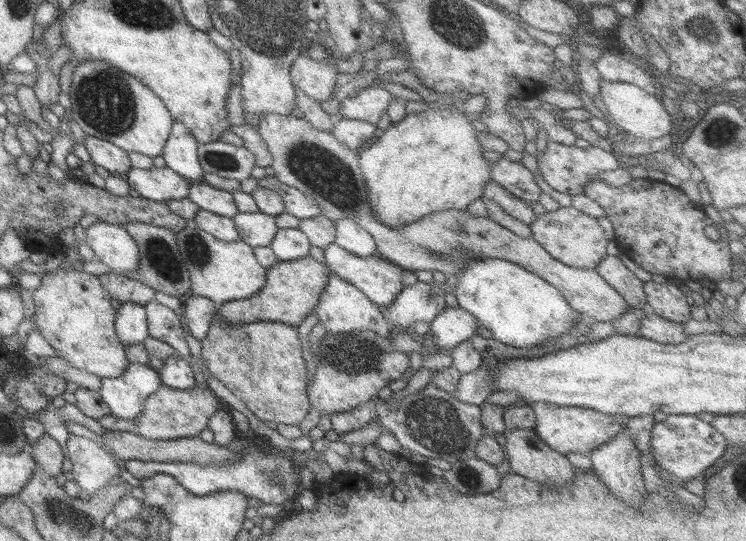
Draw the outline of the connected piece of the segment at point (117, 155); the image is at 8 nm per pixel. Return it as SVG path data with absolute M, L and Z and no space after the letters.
M86 136L83 145L86 147L94 165L101 166L111 175L121 176L132 168L129 160L130 154L107 142L107 140Z

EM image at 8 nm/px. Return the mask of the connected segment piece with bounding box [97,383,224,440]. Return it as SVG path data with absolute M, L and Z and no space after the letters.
M164 384L148 397L142 406L140 416L132 420L124 420L112 414L99 418L97 421L106 430L131 432L148 440L174 440L178 438L198 437L207 428L209 418L224 404L207 384L196 385L188 390L170 388Z

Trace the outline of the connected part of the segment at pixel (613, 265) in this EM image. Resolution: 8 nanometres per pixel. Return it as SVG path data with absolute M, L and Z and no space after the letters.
M606 255L598 262L596 272L606 280L618 294L624 298L632 309L647 309L646 295L642 280L639 280L624 264L619 256Z

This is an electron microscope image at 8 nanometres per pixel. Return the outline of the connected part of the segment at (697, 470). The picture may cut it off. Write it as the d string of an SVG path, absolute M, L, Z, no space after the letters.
M667 415L666 420L655 422L651 430L650 459L662 470L676 476L680 484L703 477L709 466L724 454L729 442L710 423L703 422L696 415Z

